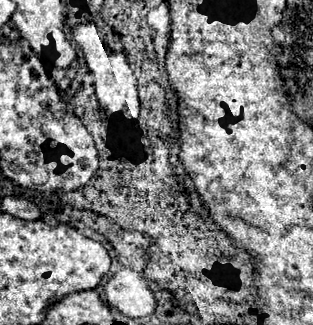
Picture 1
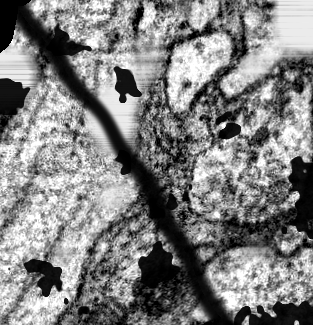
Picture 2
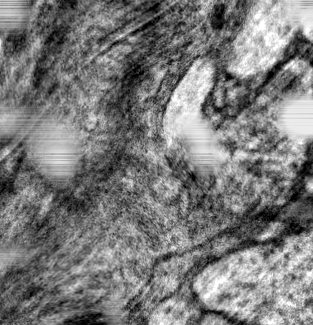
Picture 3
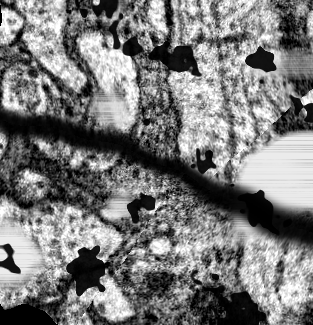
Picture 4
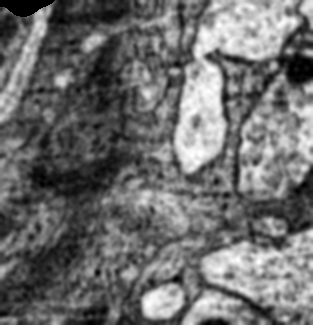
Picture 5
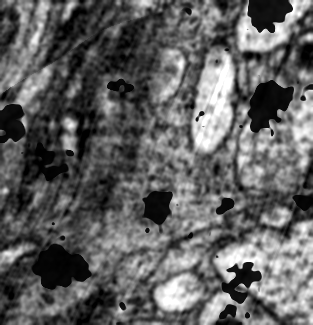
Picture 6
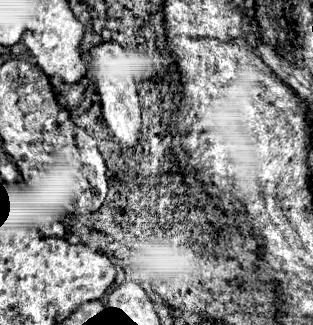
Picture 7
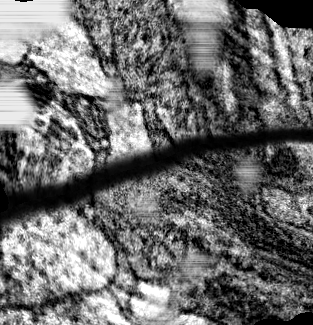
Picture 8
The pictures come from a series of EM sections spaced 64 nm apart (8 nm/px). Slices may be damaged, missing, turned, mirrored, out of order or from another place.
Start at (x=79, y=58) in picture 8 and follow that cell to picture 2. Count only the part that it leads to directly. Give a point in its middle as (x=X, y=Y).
(x=266, y=42)

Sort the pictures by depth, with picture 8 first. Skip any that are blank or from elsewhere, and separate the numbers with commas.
8, 5, 6, 3, 7, 1, 4, 2

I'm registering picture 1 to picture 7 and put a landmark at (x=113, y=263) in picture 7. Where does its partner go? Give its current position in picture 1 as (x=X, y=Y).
(x=110, y=247)

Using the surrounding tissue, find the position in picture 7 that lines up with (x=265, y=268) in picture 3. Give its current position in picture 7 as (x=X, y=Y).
(x=54, y=265)

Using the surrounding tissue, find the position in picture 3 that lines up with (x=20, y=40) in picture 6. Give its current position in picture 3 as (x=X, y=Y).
(x=33, y=19)

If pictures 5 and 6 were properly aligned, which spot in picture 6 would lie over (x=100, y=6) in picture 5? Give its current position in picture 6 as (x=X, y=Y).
(x=92, y=5)

